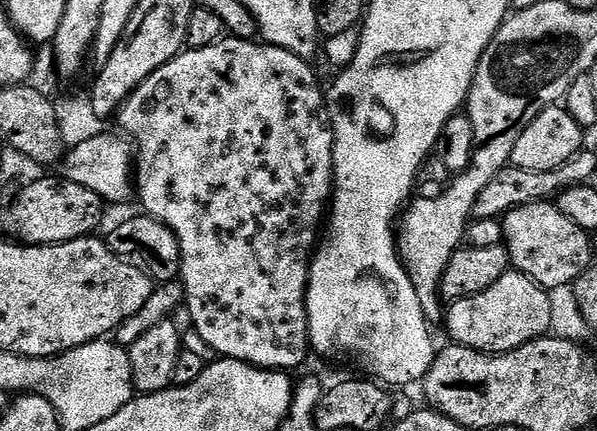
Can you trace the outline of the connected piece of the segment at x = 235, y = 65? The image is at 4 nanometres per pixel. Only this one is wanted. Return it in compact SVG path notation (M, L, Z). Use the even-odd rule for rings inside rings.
M227 37L212 47L184 50L175 59L161 65L161 69L150 75L117 112L118 130L130 140L137 152L137 199L139 195L143 202L142 210L165 224L179 242L185 311L191 314L200 341L212 347L216 356L239 359L253 367L284 373L294 372L294 367L301 366L309 356L307 277L311 274L311 260L321 235L325 208L333 194L335 174L335 135L325 114L324 88L319 88L319 79L311 65L308 60L266 41Z

